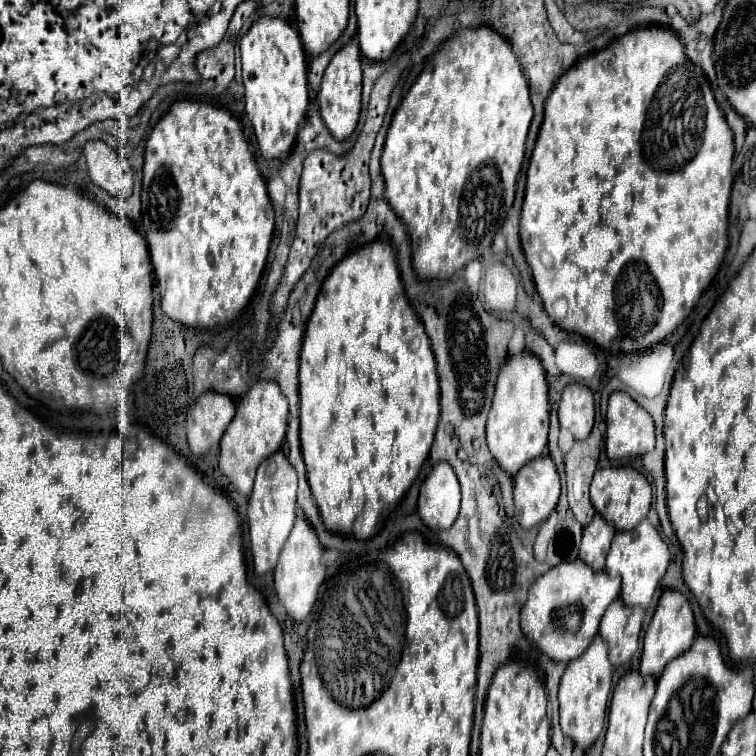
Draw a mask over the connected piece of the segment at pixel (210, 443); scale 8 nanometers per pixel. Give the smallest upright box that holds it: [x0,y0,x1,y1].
[186,391,236,455]

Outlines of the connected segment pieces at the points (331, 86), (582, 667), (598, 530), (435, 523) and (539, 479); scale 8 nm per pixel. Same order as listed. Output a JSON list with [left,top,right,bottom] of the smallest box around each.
[[318,39,362,141],[558,637,612,749],[580,513,616,571],[418,463,460,531],[514,455,560,529]]

